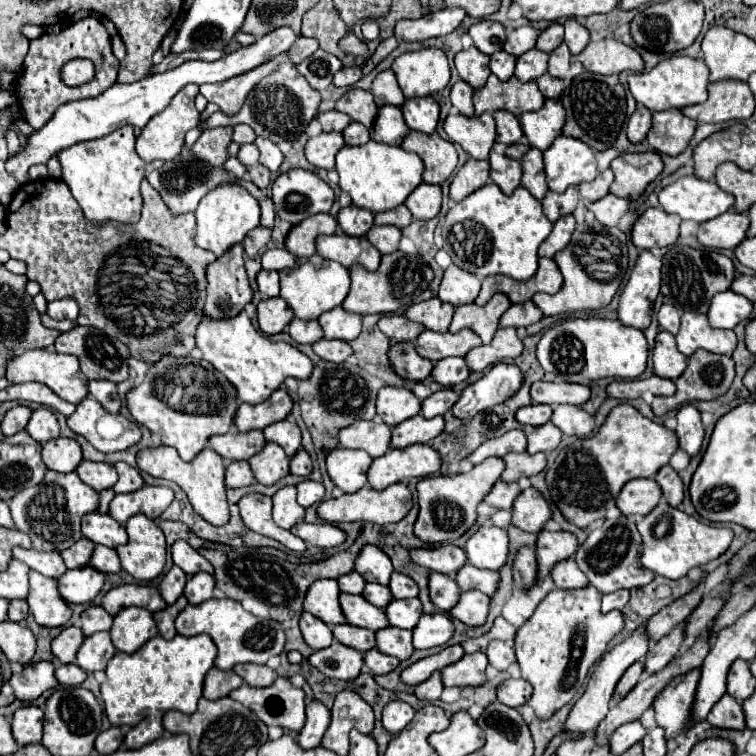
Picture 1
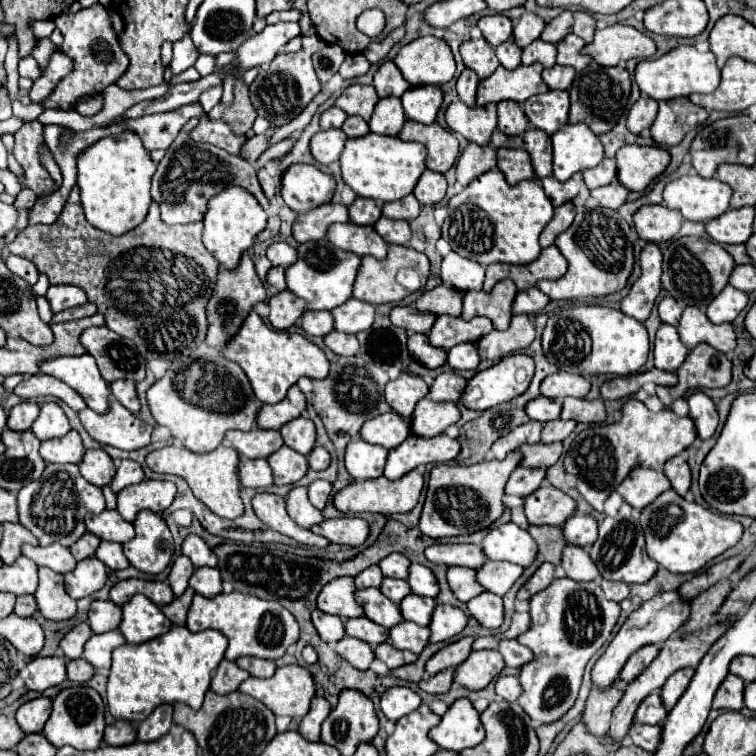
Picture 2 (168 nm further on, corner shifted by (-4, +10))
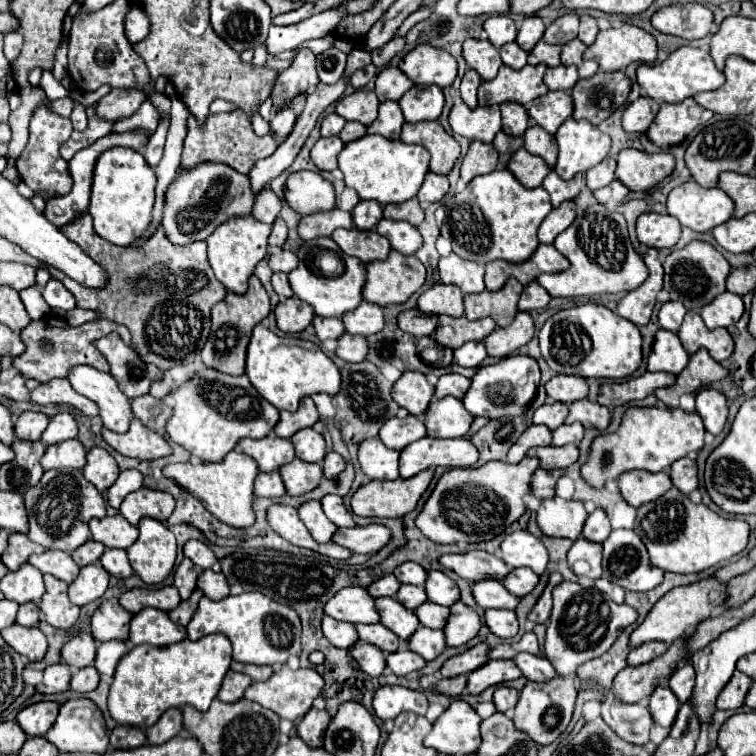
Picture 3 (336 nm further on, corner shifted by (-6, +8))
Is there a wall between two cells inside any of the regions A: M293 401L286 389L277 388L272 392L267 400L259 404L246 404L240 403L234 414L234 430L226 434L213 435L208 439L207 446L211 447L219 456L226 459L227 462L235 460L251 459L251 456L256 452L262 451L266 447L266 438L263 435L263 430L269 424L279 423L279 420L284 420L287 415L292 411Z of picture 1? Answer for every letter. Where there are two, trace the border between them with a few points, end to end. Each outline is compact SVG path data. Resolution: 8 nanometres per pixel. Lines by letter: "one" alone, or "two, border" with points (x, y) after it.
A: two, border (234, 430), (247, 431), (254, 428), (262, 430)

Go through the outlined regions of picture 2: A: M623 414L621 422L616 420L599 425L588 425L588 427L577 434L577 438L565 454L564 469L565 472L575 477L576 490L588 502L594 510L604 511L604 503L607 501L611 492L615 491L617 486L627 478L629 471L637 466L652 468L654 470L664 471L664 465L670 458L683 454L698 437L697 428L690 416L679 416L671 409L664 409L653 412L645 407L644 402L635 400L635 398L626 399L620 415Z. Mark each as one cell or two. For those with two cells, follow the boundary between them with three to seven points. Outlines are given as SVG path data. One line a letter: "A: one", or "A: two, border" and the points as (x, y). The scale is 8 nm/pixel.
A: one

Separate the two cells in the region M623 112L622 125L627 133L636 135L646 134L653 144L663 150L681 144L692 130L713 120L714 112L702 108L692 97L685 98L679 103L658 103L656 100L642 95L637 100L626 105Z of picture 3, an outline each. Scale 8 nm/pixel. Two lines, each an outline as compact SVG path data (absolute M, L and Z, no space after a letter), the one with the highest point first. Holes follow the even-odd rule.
M642 95L637 100L626 105L623 112L622 125L627 133L642 135L647 133L653 120L660 110L660 103Z
M692 97L679 103L660 103L660 110L646 136L663 150L681 144L692 130L713 120L714 112L702 108Z

